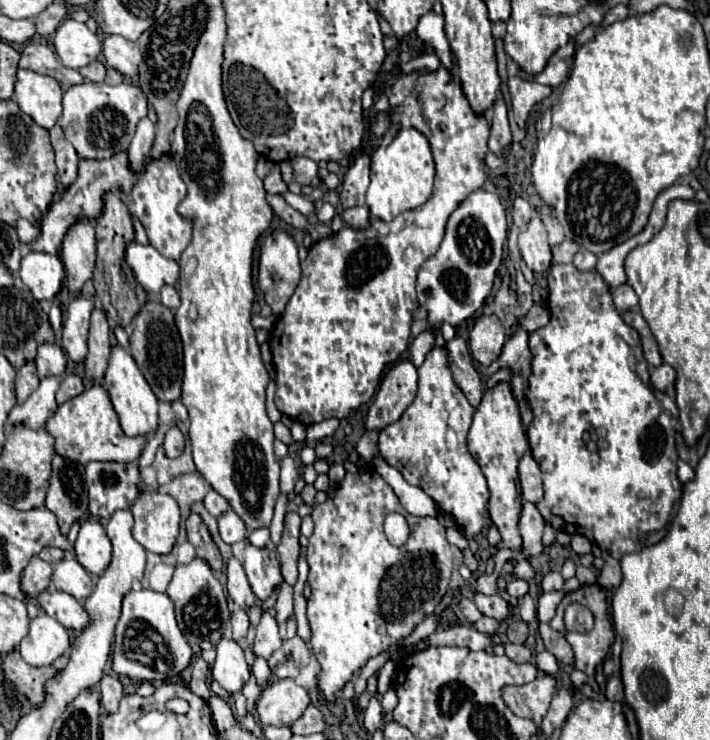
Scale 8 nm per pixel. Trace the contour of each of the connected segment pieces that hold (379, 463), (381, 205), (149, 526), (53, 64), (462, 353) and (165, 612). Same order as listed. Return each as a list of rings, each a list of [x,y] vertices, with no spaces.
[[[376,457],[372,461],[374,469],[378,469],[378,473],[382,473],[382,477],[386,477],[386,483],[394,489],[396,497],[400,499],[402,507],[412,513],[412,515],[420,515],[420,517],[436,517],[438,515],[438,505],[434,503],[434,499],[420,487],[410,485],[402,473],[394,467],[390,467],[382,457]]]
[[[416,129],[398,131],[390,145],[378,147],[370,161],[370,187],[366,205],[370,213],[382,221],[392,221],[404,211],[416,209],[426,203],[434,183],[434,161],[426,137]]]
[[[140,493],[132,503],[130,511],[134,513],[134,539],[152,553],[166,555],[170,553],[178,527],[180,527],[180,509],[178,503],[164,493]]]
[[[28,43],[24,47],[20,69],[30,69],[42,75],[50,75],[62,85],[78,85],[78,81],[84,81],[84,77],[78,71],[64,67],[56,57],[56,53],[44,43]]]
[[[455,336],[452,341],[446,343],[446,351],[448,351],[448,363],[450,363],[450,369],[454,375],[454,383],[462,389],[468,403],[474,409],[478,409],[484,389],[482,389],[480,375],[474,369],[466,341],[460,336]]]
[[[150,589],[130,591],[122,601],[122,615],[116,625],[112,645],[112,671],[134,681],[170,683],[180,677],[180,673],[190,665],[190,659],[192,647],[176,625],[174,603],[170,597]]]

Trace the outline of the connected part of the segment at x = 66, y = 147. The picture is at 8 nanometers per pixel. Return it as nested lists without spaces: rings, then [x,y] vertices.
[[[54,125],[50,129],[50,139],[52,139],[52,147],[56,153],[56,167],[58,167],[58,193],[56,193],[56,197],[60,197],[60,193],[76,181],[80,159],[78,159],[78,153],[74,151],[74,147],[66,141],[60,125]]]

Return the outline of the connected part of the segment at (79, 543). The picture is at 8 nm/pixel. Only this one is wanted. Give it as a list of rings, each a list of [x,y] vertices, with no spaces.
[[[84,521],[74,543],[78,563],[92,575],[102,575],[110,565],[112,543],[98,521]]]

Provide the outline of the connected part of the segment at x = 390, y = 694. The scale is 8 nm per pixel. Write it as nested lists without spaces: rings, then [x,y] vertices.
[[[390,688],[382,697],[381,700],[384,716],[394,710],[398,704],[398,696],[395,689]]]

